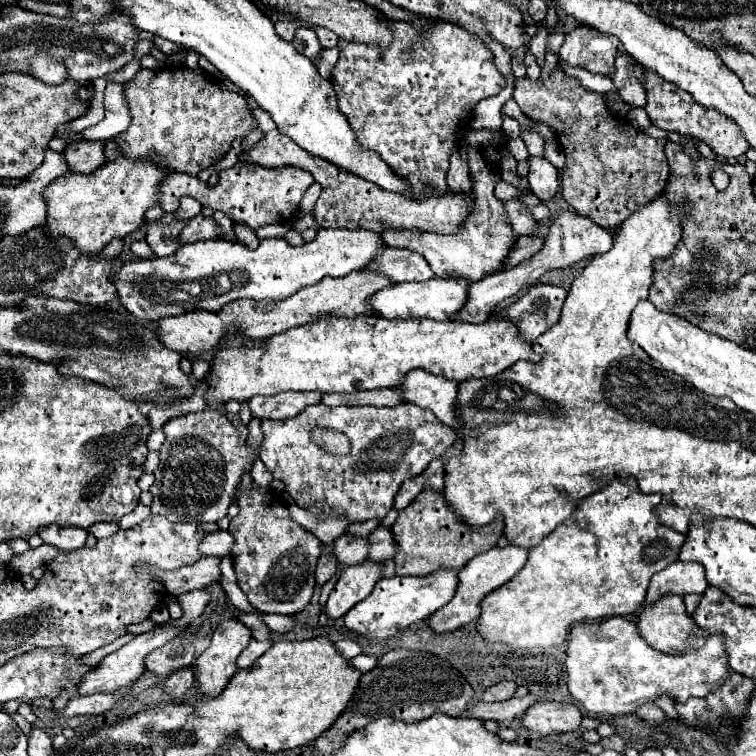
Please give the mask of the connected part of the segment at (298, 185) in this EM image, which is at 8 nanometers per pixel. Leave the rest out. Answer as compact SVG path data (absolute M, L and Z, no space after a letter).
M238 162L236 166L222 170L220 180L214 188L210 188L206 182L198 180L196 176L170 172L160 182L160 198L158 206L164 212L176 212L180 196L192 196L202 206L208 206L212 210L226 212L234 222L246 224L252 230L266 226L266 224L288 224L290 218L296 216L298 204L304 196L304 192L314 182L312 174L296 168L296 166L280 166L280 168L264 168L254 162Z

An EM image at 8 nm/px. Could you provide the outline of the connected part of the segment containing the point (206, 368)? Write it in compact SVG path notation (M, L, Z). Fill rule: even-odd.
M186 354L184 357L192 362L192 374L194 377L199 380L204 379L210 371L210 365L205 360L196 358L190 354Z

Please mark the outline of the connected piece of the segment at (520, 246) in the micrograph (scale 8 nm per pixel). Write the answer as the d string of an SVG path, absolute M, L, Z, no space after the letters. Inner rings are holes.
M526 236L526 238L518 238L514 242L514 246L510 248L506 260L504 260L504 268L512 268L512 266L518 266L520 262L532 258L544 244L544 238L542 236Z

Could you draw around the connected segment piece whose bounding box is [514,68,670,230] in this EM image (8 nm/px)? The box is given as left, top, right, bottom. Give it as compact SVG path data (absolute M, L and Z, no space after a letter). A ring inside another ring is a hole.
M560 68L538 82L530 82L526 76L516 80L514 100L528 118L546 122L554 130L566 156L562 196L580 216L594 220L606 230L614 230L638 206L664 192L670 172L664 156L666 140L656 140L636 130L628 120L610 114L604 96L584 90L578 80L566 76Z

